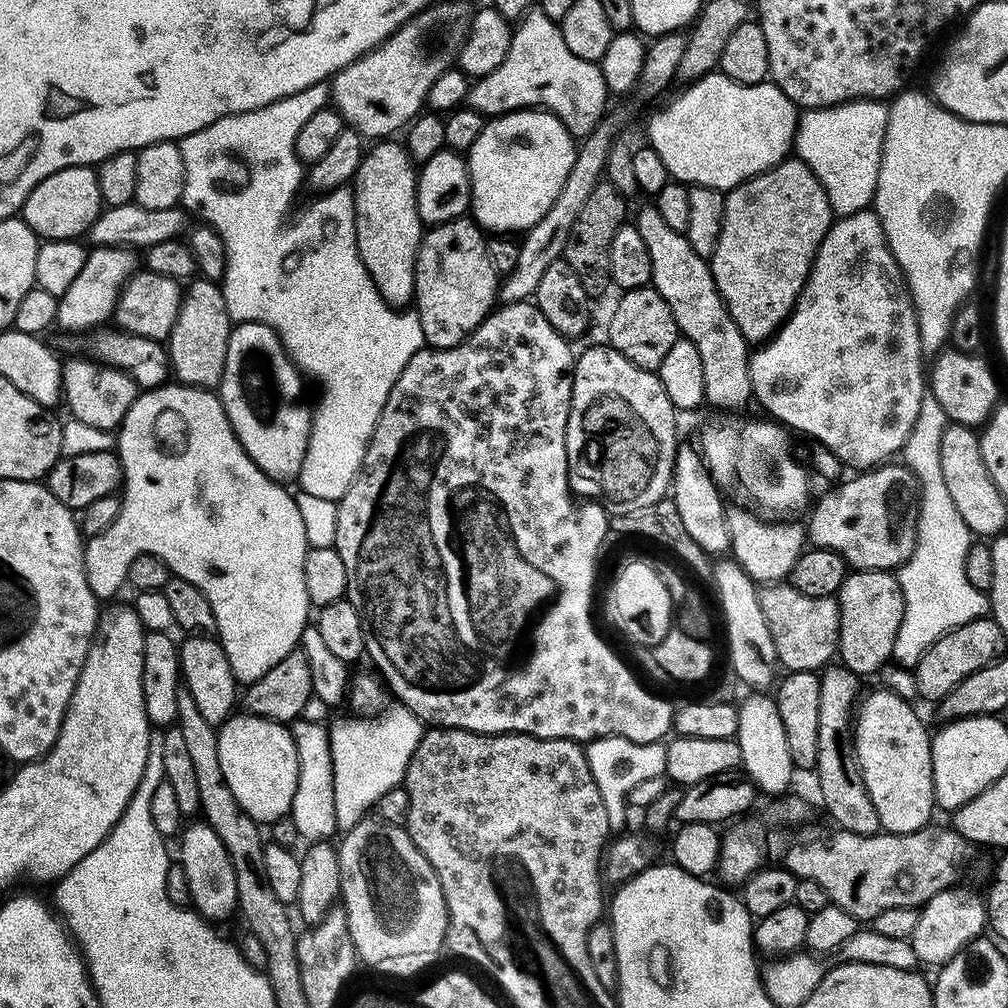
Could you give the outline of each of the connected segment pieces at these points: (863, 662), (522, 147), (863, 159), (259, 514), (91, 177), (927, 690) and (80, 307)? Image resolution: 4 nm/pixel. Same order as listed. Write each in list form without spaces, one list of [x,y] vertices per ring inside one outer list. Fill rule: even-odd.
[[[888,570],[849,571],[842,586],[834,593],[834,599],[840,605],[839,663],[861,678],[867,678],[871,672],[879,673],[885,667],[883,664],[889,663],[894,638],[904,617],[905,602],[895,575]]]
[[[522,108],[518,112],[508,112],[505,116],[489,119],[478,134],[478,142],[474,142],[474,146],[466,154],[468,182],[472,187],[471,219],[488,234],[523,234],[533,228],[538,218],[542,218],[542,214],[550,210],[554,198],[558,198],[566,182],[566,174],[570,174],[570,166],[574,166],[577,147],[577,141],[568,127],[553,112]]]
[[[850,100],[830,108],[805,111],[799,117],[794,141],[795,151],[798,153],[799,159],[805,160],[810,166],[810,170],[814,170],[814,174],[828,191],[828,201],[832,203],[833,213],[837,217],[863,212],[873,203],[887,121],[887,107],[883,101],[878,100]]]
[[[165,382],[159,388],[150,388],[141,391],[126,418],[120,423],[118,429],[120,435],[120,448],[118,455],[120,465],[124,468],[124,479],[122,481],[122,499],[120,500],[120,513],[114,518],[114,522],[102,534],[87,537],[84,546],[84,573],[90,590],[97,597],[104,598],[111,592],[116,592],[120,587],[125,587],[130,562],[138,558],[144,552],[152,556],[162,558],[169,573],[173,577],[180,577],[186,582],[194,585],[205,602],[210,606],[216,619],[215,635],[224,648],[228,659],[228,667],[237,681],[241,680],[244,686],[256,683],[256,680],[267,674],[278,662],[289,659],[293,655],[292,647],[301,643],[304,628],[310,624],[310,605],[306,594],[306,578],[302,574],[304,559],[308,553],[309,546],[306,542],[306,530],[302,526],[302,517],[298,515],[296,497],[290,491],[287,492],[283,483],[271,480],[263,470],[246,454],[246,450],[240,445],[240,440],[234,434],[230,418],[224,409],[224,403],[220,401],[215,391],[206,388],[190,388],[179,382]]]
[[[70,166],[42,178],[26,198],[22,219],[41,241],[74,240],[83,237],[102,211],[95,167]]]
[[[991,618],[971,620],[947,632],[938,642],[934,642],[920,656],[914,666],[916,686],[919,695],[939,698],[945,696],[958,682],[962,682],[972,672],[985,668],[997,659],[1002,637],[996,621]]]
[[[93,247],[86,258],[86,266],[78,273],[78,278],[70,285],[70,290],[58,298],[56,306],[56,324],[64,327],[68,332],[80,332],[83,328],[91,329],[105,323],[104,316],[111,317],[116,310],[116,302],[124,291],[137,267],[136,260],[131,256],[131,251],[123,247],[102,248]],[[104,320],[104,321],[103,321]],[[91,324],[96,324],[92,325]]]

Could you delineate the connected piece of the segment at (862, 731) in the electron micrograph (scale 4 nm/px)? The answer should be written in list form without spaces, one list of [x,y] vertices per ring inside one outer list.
[[[891,690],[884,692],[872,692],[868,697],[863,697],[862,703],[858,708],[858,715],[854,720],[854,743],[856,746],[856,759],[860,761],[860,772],[864,775],[866,788],[870,798],[874,802],[874,810],[880,819],[880,827],[885,832],[917,832],[920,828],[929,827],[932,816],[932,808],[937,807],[936,791],[934,790],[934,770],[932,769],[932,736],[924,729],[924,724],[920,721],[920,716],[911,708],[909,701]]]

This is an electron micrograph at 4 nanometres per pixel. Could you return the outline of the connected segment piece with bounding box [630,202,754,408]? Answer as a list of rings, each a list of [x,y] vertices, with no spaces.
[[[633,203],[630,208],[630,222],[642,234],[646,241],[646,247],[650,249],[650,258],[652,259],[652,282],[651,287],[656,289],[662,298],[666,298],[666,306],[670,306],[670,314],[674,314],[674,322],[680,327],[680,336],[685,340],[694,342],[694,347],[698,350],[698,355],[702,358],[702,370],[706,370],[706,390],[704,399],[710,405],[716,408],[740,408],[749,399],[753,399],[752,379],[748,369],[750,359],[750,344],[744,339],[742,330],[730,318],[730,314],[724,305],[724,299],[718,294],[716,283],[712,277],[711,263],[705,257],[690,246],[687,235],[682,232],[670,230],[666,226],[662,214],[658,214],[655,203],[648,204]]]

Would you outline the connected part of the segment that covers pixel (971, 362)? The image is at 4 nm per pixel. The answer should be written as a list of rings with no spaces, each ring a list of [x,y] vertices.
[[[944,350],[935,357],[936,365],[930,368],[930,394],[942,406],[953,424],[965,424],[976,430],[987,424],[992,411],[1001,399],[1000,388],[996,385],[996,376],[992,368],[980,357],[980,354],[959,350]]]

